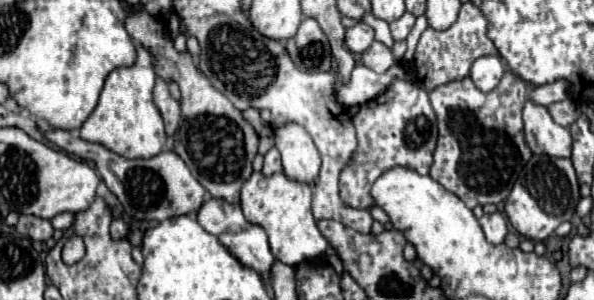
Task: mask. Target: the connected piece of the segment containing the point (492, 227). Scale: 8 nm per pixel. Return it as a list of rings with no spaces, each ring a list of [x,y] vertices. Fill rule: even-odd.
[[[495,212],[495,214],[483,214],[479,218],[479,224],[487,236],[487,240],[491,244],[501,244],[507,236],[507,222],[505,222],[505,216],[501,212]]]

